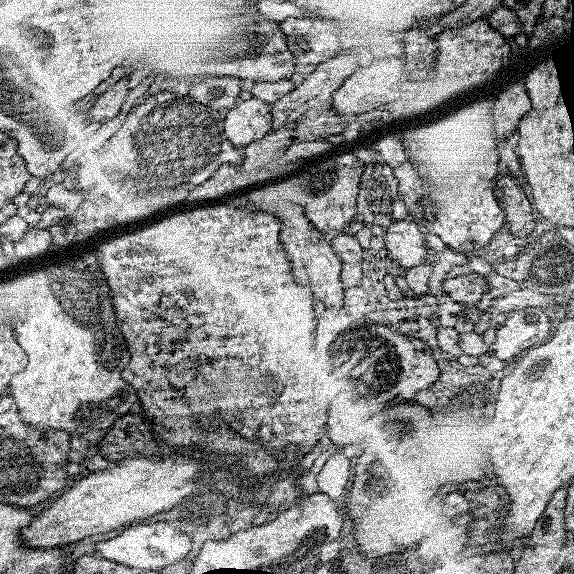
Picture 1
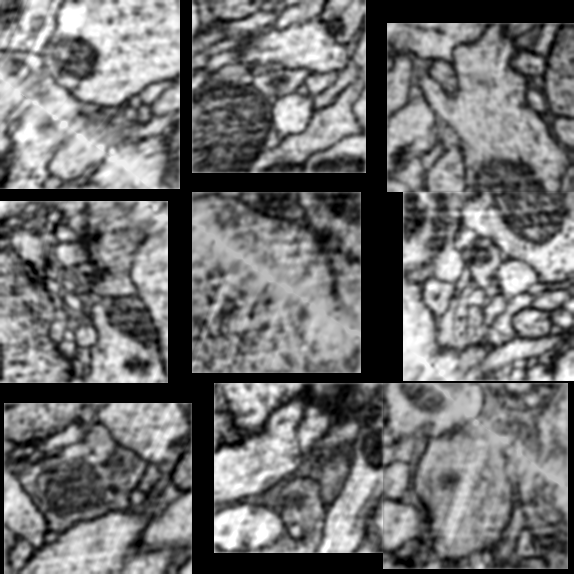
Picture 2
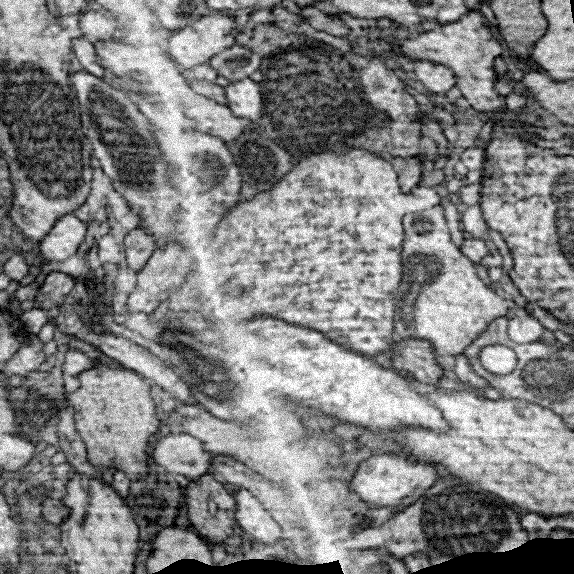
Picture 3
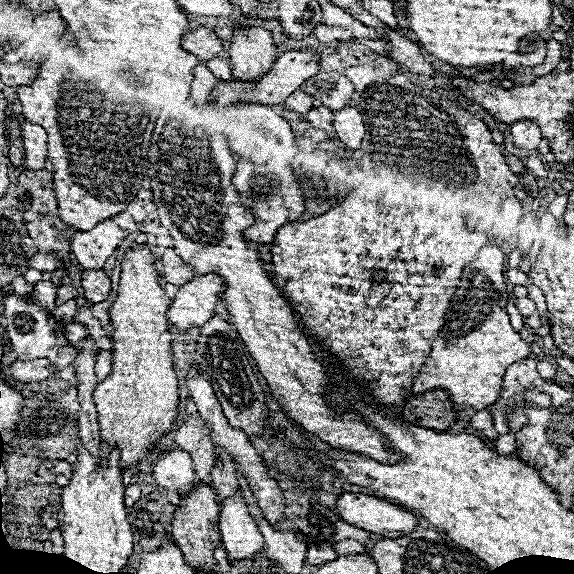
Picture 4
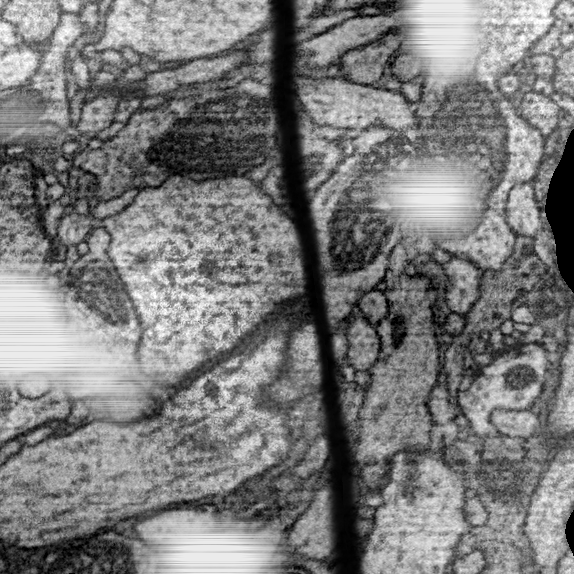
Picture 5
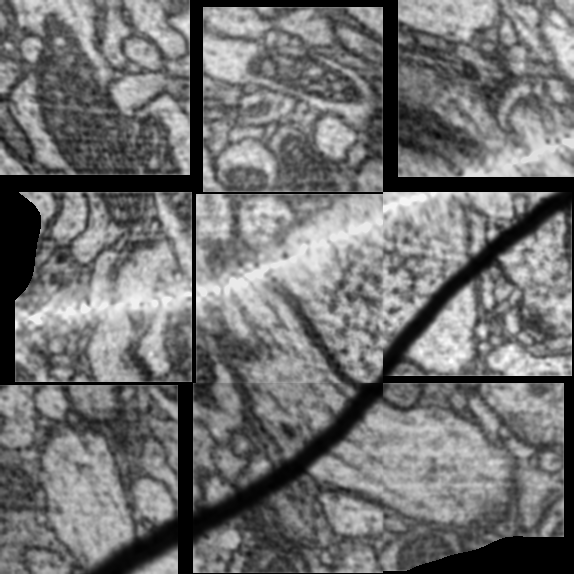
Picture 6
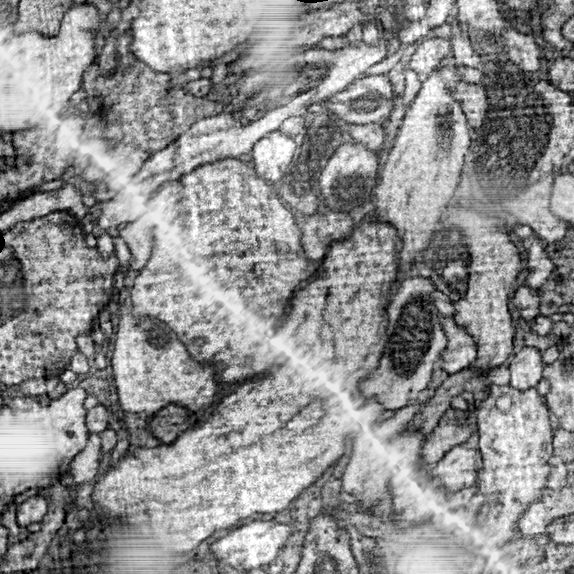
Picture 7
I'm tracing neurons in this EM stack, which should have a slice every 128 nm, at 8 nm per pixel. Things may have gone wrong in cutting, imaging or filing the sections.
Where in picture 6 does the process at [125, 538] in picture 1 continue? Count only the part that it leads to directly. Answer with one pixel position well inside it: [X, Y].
[346, 516]

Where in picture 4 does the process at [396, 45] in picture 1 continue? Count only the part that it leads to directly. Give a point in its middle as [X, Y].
[93, 117]

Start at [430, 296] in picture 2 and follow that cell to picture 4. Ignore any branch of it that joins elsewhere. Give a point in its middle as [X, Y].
[175, 272]

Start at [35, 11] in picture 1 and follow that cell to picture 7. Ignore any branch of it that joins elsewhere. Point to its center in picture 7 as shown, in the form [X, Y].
[181, 26]

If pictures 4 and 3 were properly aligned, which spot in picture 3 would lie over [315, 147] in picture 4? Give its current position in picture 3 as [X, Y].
[223, 122]

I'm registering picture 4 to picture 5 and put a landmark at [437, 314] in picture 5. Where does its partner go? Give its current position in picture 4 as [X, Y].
[109, 269]

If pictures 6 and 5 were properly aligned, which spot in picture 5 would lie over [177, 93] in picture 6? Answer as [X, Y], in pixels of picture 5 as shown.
[367, 108]

